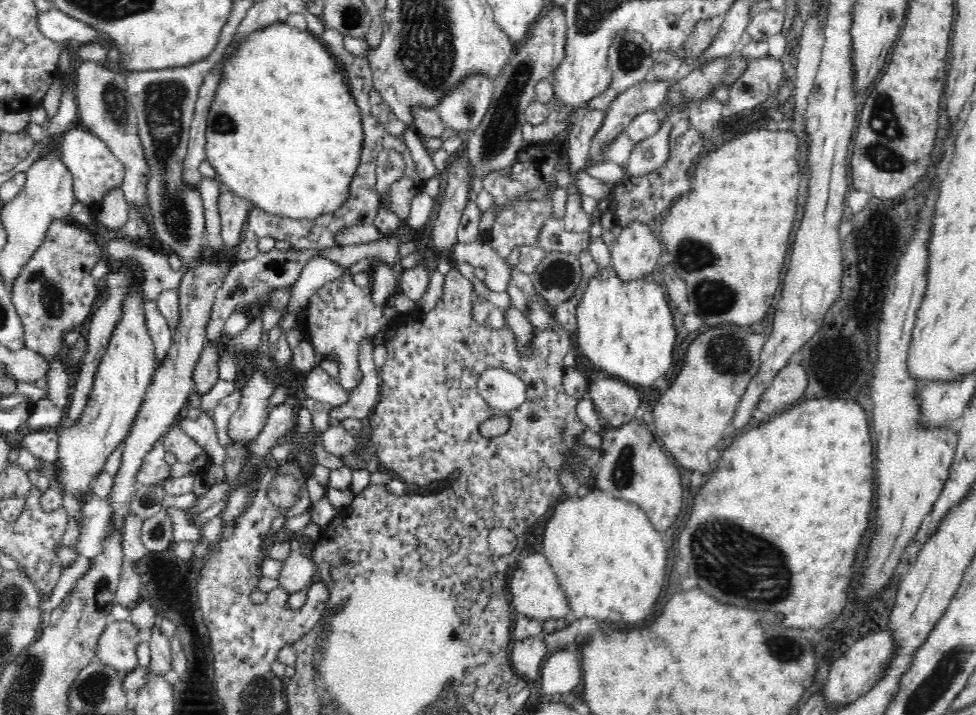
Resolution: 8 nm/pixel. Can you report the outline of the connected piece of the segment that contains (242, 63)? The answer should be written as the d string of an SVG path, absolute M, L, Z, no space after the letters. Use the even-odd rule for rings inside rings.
M285 21L264 25L259 29L252 29L245 37L242 37L231 53L223 56L220 69L220 80L216 86L216 94L212 98L210 110L207 114L206 133L206 158L214 168L215 174L222 186L230 188L234 194L250 202L251 206L262 208L277 216L287 218L318 218L320 214L338 210L339 204L346 200L347 184L355 173L355 166L360 162L360 148L362 148L362 117L360 111L350 95L350 88L345 82L345 76L330 51L314 36L309 29L300 30L294 28Z

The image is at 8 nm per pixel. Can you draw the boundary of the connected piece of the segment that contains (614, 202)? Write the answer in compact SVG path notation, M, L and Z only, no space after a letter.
M688 118L677 120L669 130L669 155L666 162L652 173L642 173L638 176L628 175L614 184L608 198L608 213L612 214L617 226L624 228L630 221L638 220L658 222L667 212L674 200L684 194L688 188L688 180L692 164L698 160L703 152L702 135L694 128Z

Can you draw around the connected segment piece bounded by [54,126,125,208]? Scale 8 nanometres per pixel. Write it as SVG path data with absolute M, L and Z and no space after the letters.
M72 126L54 144L60 149L61 158L72 173L76 202L97 208L111 191L121 188L125 175L121 161L115 158L109 146L92 132L78 130Z

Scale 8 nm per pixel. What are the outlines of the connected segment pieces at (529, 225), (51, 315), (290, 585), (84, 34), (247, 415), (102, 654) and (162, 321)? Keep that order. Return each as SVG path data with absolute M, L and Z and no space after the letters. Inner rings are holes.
M546 142L544 148L534 146L531 148L522 148L518 153L510 176L502 176L497 172L486 174L482 180L483 188L492 195L494 211L496 211L494 224L489 232L489 237L493 241L494 248L498 251L498 255L507 260L508 256L514 250L514 246L524 245L536 246L537 234L540 227L544 226L544 222L549 216L553 215L552 192L556 190L555 170L556 164L562 161L566 164L568 155L567 148L559 148L551 146ZM538 188L549 188L549 193L542 200L522 200L518 196L538 190Z
M52 220L48 230L43 236L42 242L38 245L36 252L24 266L18 280L14 282L11 289L11 299L15 306L16 314L23 324L25 334L25 346L30 350L36 351L48 364L46 380L48 381L48 398L61 409L66 407L70 398L70 376L66 372L67 366L61 360L60 351L63 348L64 336L66 333L75 332L83 326L90 318L96 300L100 295L101 283L91 275L96 264L102 262L102 258L107 256L102 236L93 228L80 228L69 224L69 220Z
M298 532L290 533L288 544L290 544L290 552L282 564L282 570L277 580L279 588L289 591L291 594L301 591L311 579L315 578L316 565L310 563L308 556L305 556L300 547Z
M50 6L49 9L47 7L44 11L40 11L40 7L38 8L38 12L35 14L35 28L41 36L54 42L84 42L86 44L101 42L99 34L93 28L74 20L74 18L64 14L54 6Z
M258 366L242 389L240 408L228 420L228 438L232 442L250 442L262 434L267 414L272 408L270 396L277 387L275 382Z
M129 619L109 620L95 644L95 656L106 666L125 674L137 666L135 644L143 637Z
M146 300L144 309L146 309L146 326L150 331L159 365L166 356L167 348L172 344L172 328L160 312L156 301Z

